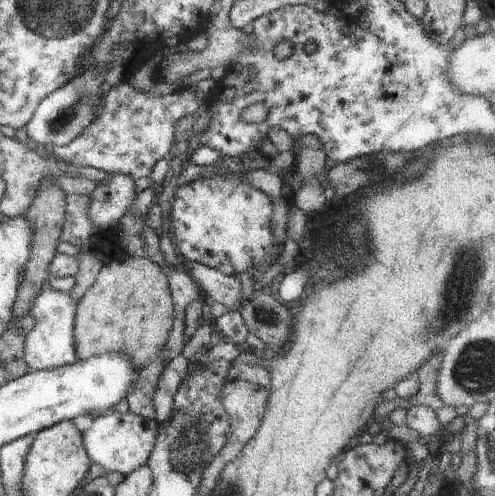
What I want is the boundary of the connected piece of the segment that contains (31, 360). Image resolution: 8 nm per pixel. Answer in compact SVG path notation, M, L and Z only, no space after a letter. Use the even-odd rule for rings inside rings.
M46 288L34 298L30 308L30 316L34 318L34 328L24 339L24 360L30 371L54 370L78 362L74 342L76 308L77 304L69 292Z

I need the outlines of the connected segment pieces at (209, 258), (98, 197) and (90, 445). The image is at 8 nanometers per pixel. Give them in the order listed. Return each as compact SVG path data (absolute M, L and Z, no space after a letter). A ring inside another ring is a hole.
M220 156L215 165L219 171L212 178L198 178L176 190L170 216L170 233L181 259L191 260L222 270L226 276L240 277L241 273L255 274L272 256L274 240L270 232L270 218L276 212L274 200L242 182L239 171L251 170L252 164Z
M110 174L106 180L95 183L88 216L98 228L110 229L126 212L131 212L137 195L134 182L124 174Z
M107 412L96 416L90 428L86 428L81 434L92 465L102 466L106 473L120 472L122 476L126 476L146 465L154 450L158 429L159 423L155 418L144 418L134 413Z

